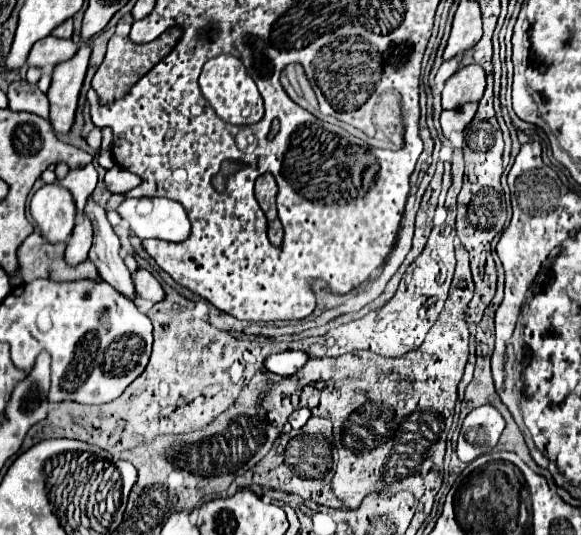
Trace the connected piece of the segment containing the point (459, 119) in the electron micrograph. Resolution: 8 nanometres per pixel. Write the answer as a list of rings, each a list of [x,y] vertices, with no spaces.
[[[466,103],[460,109],[454,111],[442,111],[440,115],[440,125],[444,131],[444,137],[450,137],[456,131],[464,131],[468,127],[468,123],[472,121],[472,117],[476,115],[476,103]]]

